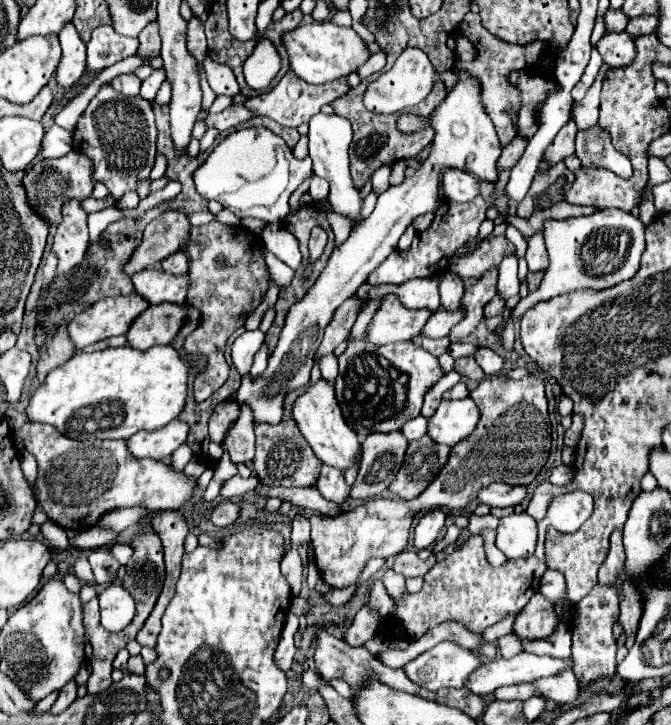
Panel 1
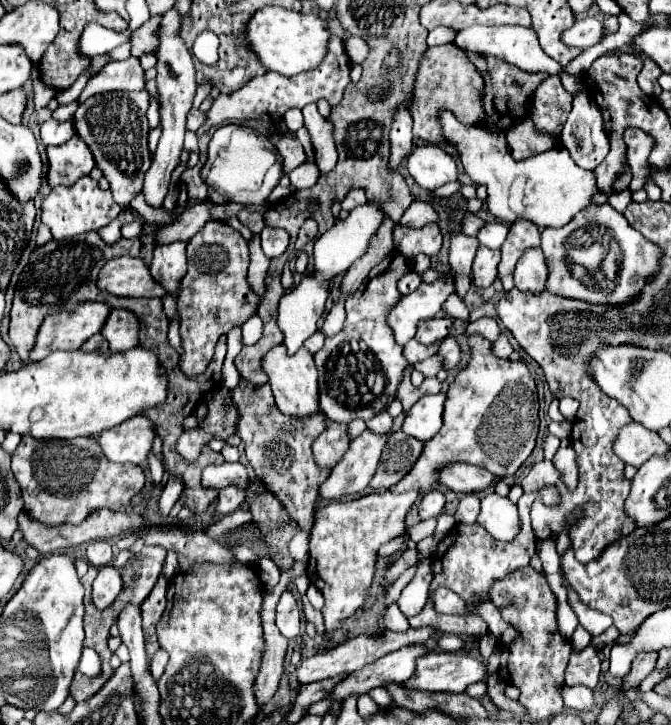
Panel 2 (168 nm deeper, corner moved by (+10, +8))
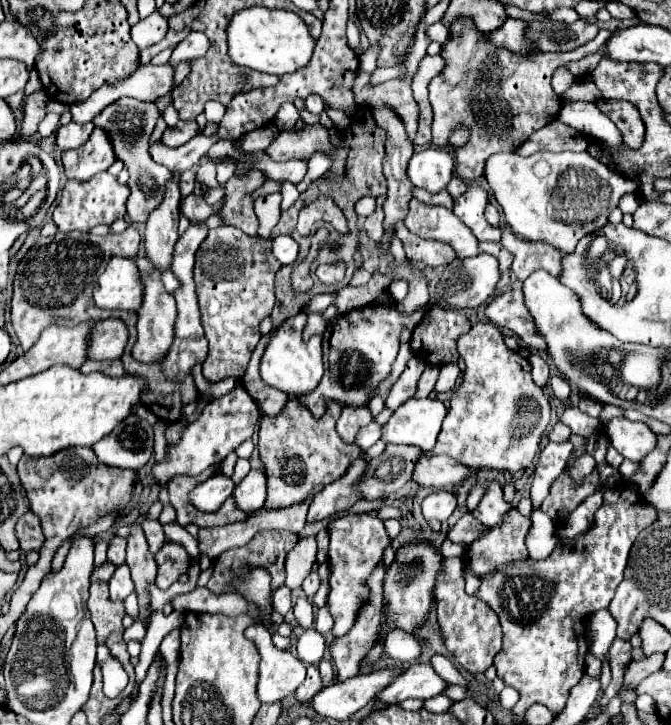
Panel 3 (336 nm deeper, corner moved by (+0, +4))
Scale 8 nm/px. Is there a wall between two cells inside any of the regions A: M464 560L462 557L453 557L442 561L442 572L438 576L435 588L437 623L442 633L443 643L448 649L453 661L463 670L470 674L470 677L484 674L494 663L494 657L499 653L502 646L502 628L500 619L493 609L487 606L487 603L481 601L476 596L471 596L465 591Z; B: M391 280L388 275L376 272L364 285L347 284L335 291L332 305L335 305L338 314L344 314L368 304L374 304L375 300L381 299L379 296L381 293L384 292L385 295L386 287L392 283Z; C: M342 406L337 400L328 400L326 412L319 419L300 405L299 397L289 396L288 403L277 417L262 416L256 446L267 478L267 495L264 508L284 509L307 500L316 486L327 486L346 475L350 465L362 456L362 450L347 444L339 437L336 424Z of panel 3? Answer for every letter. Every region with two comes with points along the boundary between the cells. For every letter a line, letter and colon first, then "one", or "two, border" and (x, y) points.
A: one
B: one
C: one

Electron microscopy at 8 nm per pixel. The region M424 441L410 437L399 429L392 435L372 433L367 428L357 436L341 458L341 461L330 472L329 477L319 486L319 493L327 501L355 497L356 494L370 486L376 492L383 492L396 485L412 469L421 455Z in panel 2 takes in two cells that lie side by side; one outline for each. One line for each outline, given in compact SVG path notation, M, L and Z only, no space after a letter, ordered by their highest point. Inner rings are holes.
M365 428L353 442L350 442L345 456L319 486L318 495L327 501L340 500L355 497L356 494L367 488L377 471L379 462L381 462L382 450L387 441L387 434L372 433Z
M401 429L389 435L382 450L381 462L369 486L376 492L383 492L396 485L412 469L424 446L424 441L410 437Z

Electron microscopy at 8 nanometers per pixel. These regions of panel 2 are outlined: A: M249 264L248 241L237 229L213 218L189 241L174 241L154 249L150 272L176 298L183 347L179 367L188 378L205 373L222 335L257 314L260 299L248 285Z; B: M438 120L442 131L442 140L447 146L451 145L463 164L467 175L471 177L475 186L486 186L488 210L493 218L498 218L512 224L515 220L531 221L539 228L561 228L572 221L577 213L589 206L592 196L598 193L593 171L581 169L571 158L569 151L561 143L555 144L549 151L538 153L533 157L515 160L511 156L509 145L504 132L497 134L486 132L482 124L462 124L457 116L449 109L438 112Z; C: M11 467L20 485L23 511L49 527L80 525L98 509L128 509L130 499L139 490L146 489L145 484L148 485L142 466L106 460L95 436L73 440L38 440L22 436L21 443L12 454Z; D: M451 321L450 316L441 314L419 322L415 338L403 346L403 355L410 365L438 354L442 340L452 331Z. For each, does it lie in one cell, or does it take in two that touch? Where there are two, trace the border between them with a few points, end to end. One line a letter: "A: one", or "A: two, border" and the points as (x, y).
A: two, border (186, 242), (185, 255), (187, 267), (180, 279), (176, 297)
B: one
C: one
D: two, border (413, 338), (423, 343), (432, 343), (436, 340), (441, 341)

